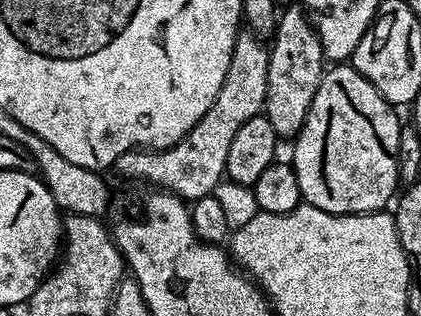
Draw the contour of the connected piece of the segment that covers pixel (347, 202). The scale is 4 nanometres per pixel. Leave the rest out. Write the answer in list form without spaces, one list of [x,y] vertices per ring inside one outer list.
[[[351,64],[331,66],[323,74],[308,117],[292,143],[292,166],[303,200],[333,215],[369,215],[383,210],[400,187],[398,146],[403,124],[398,123],[394,111]]]

